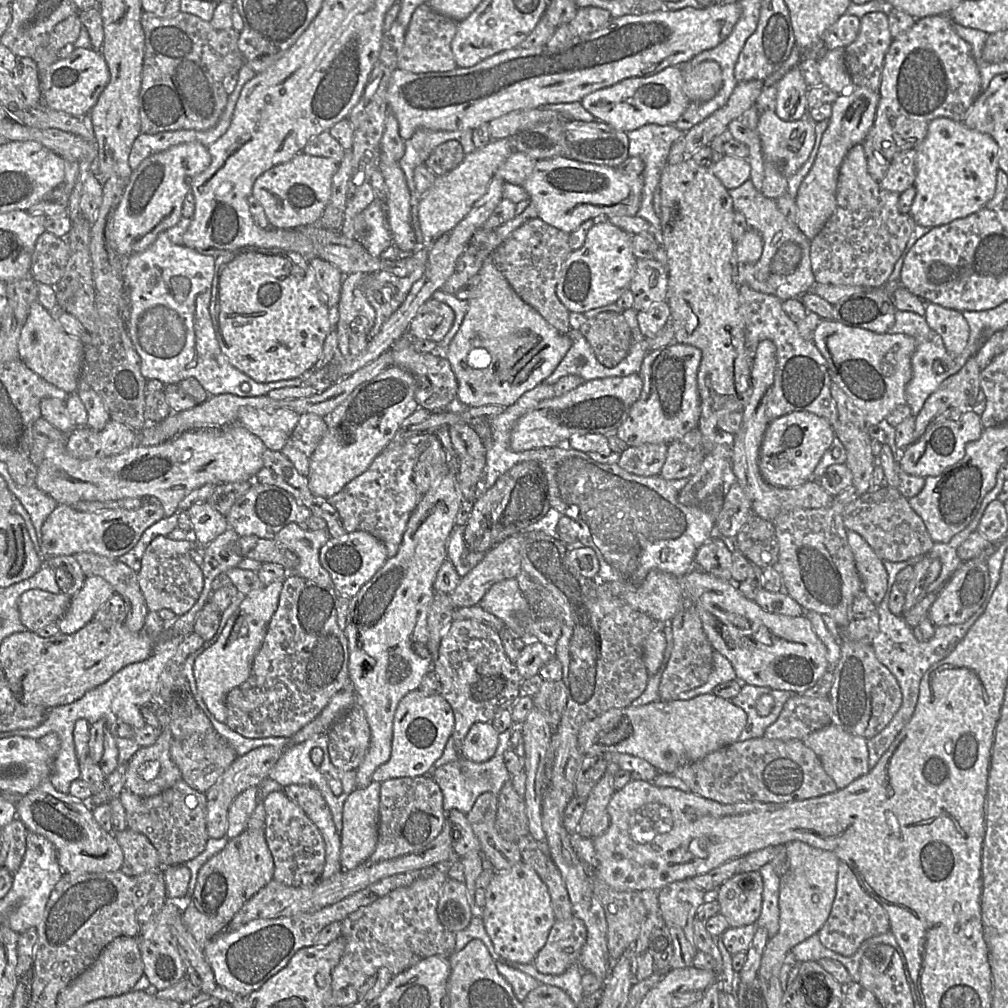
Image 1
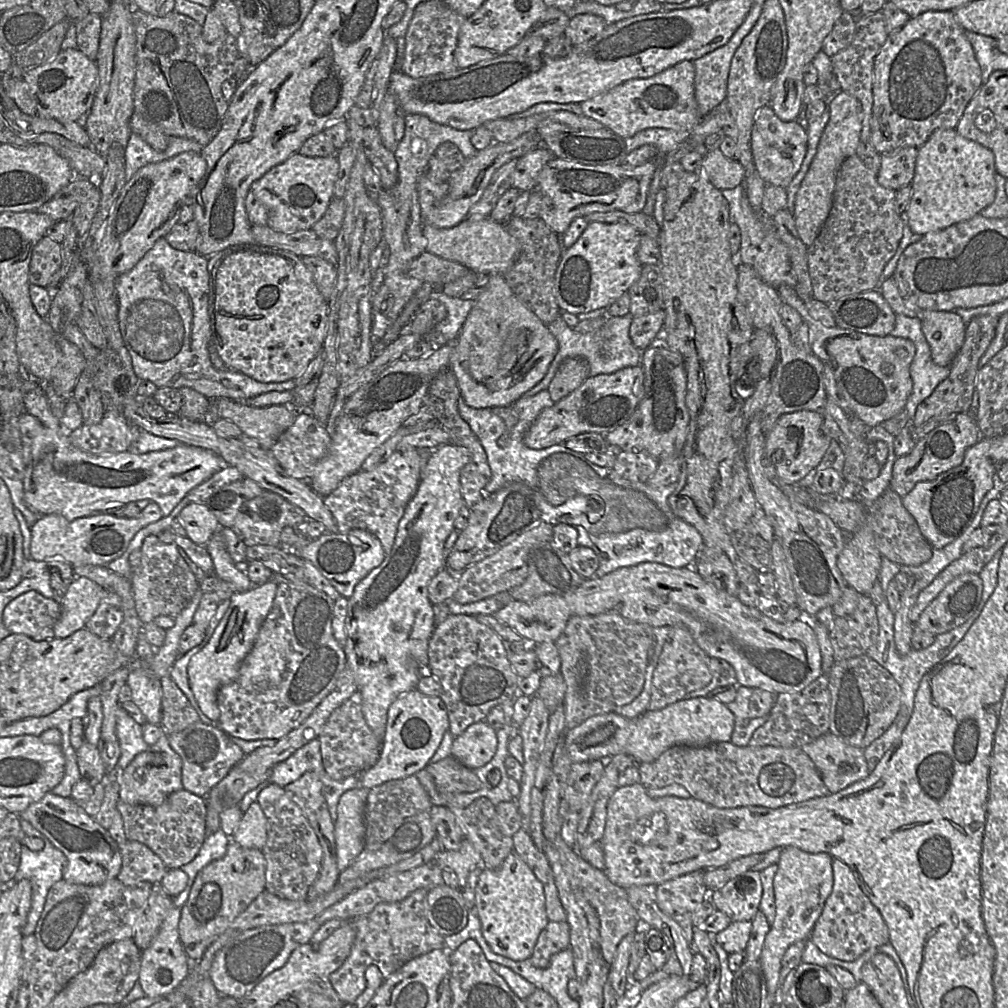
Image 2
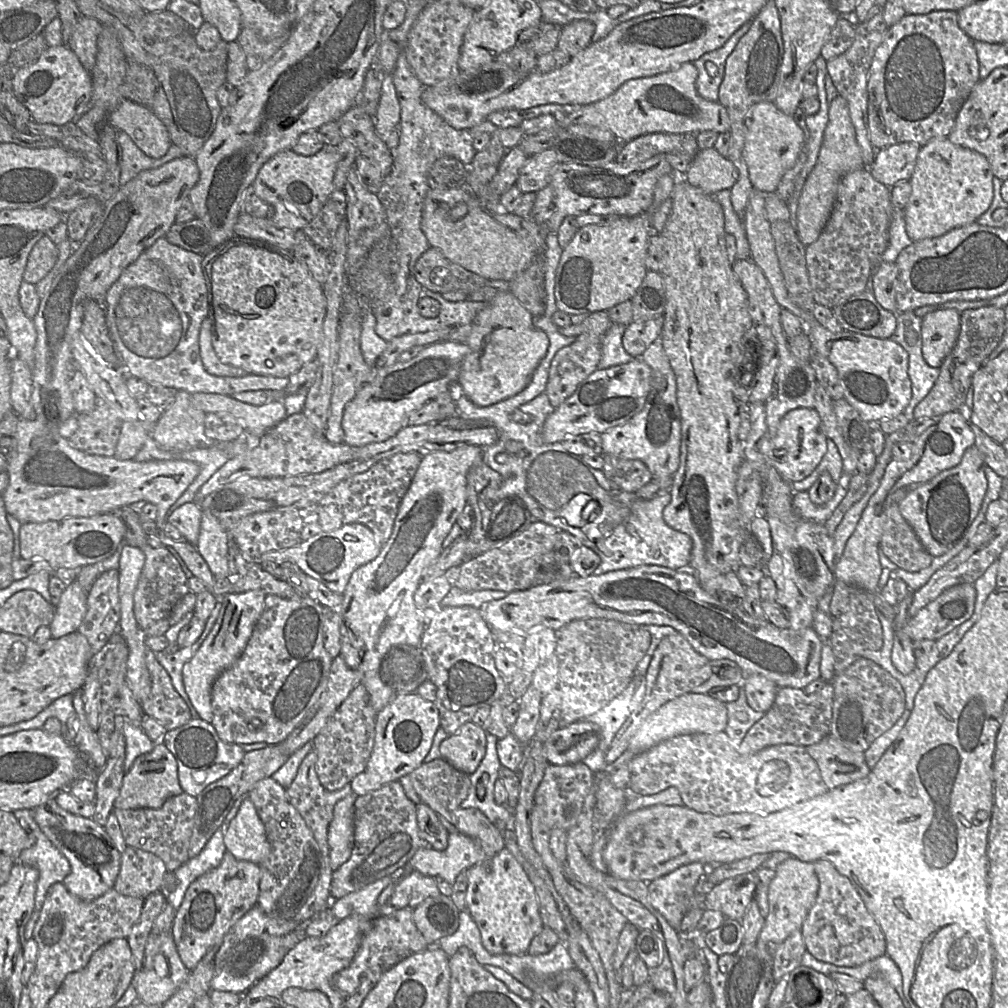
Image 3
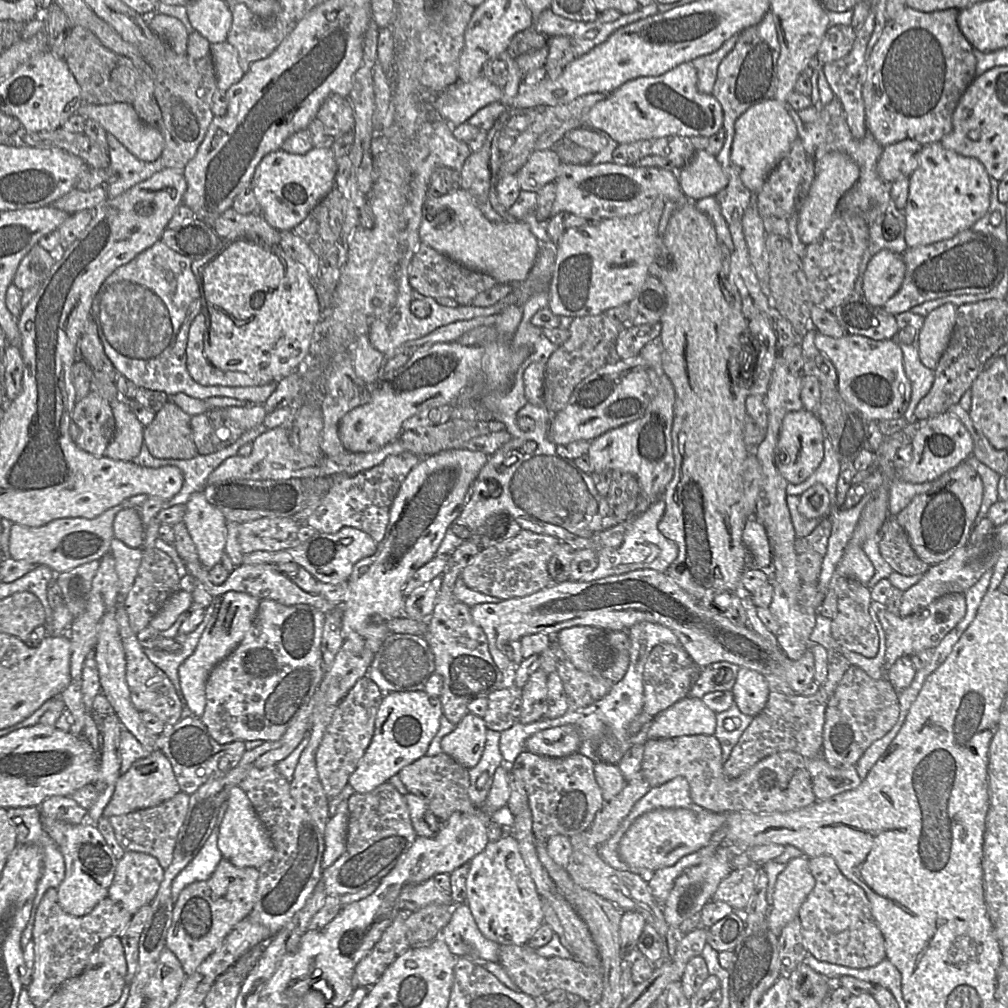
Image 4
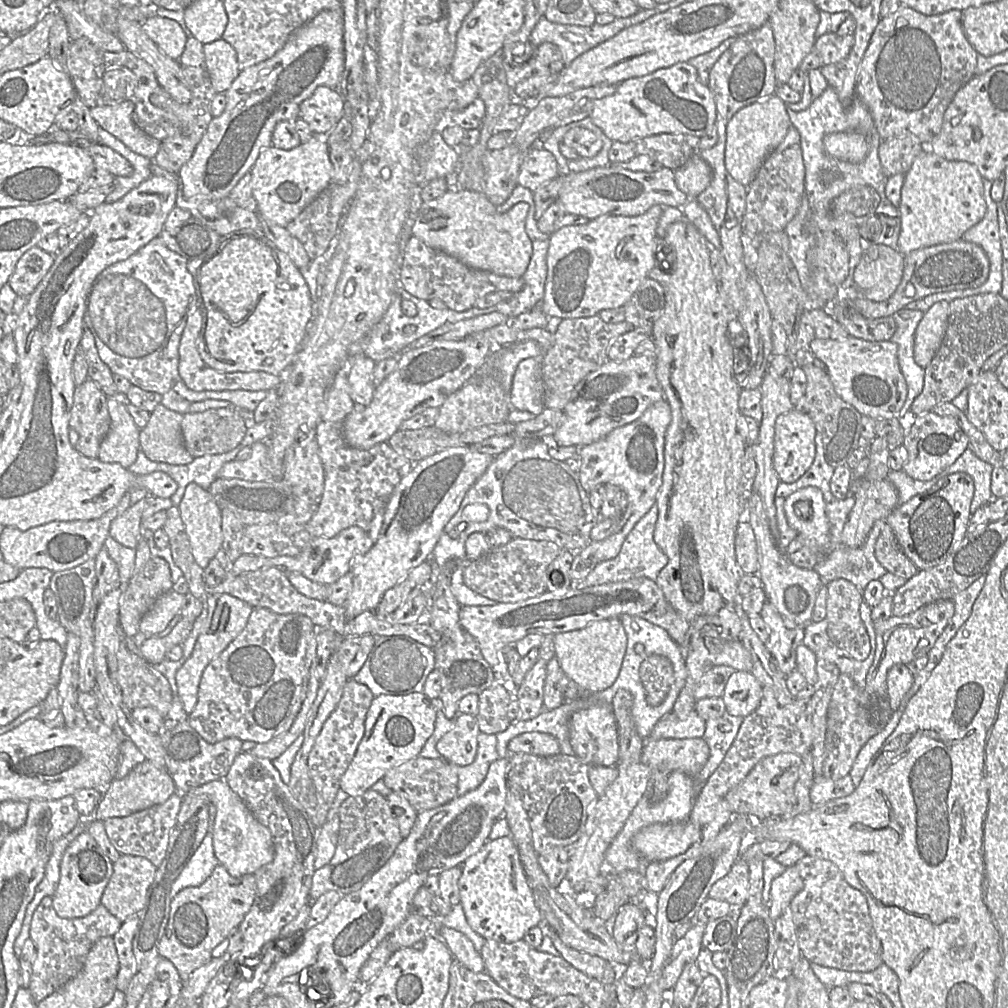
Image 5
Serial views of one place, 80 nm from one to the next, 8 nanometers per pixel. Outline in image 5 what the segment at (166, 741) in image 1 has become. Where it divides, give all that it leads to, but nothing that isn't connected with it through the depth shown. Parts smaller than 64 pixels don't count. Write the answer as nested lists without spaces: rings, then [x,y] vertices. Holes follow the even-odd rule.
[[[150,761],[137,764],[124,778],[114,779],[102,795],[94,819],[105,821],[110,817],[125,817],[132,813],[166,802],[177,788],[172,776],[166,769],[160,769]]]

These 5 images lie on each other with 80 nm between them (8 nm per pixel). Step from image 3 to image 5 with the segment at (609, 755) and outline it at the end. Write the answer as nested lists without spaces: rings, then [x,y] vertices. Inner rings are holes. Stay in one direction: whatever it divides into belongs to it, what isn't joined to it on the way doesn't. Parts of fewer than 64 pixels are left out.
[[[651,655],[641,663],[639,677],[647,703],[657,706],[666,698],[674,683],[672,663],[664,656]]]

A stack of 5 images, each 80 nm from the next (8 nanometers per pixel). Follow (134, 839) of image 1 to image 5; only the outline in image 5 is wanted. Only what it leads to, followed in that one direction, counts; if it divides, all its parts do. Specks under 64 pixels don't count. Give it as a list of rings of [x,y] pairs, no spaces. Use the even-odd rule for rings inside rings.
[[[121,855],[114,863],[101,904],[122,922],[138,915],[146,904],[156,871],[157,867],[144,857]]]

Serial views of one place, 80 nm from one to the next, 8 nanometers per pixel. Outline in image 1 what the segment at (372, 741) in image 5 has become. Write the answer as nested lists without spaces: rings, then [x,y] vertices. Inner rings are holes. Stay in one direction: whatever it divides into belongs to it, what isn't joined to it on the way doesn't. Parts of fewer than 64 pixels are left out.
[[[419,690],[406,694],[398,703],[393,719],[391,755],[372,775],[372,781],[382,783],[400,777],[428,774],[443,754],[454,729],[454,714],[442,695],[426,696]]]

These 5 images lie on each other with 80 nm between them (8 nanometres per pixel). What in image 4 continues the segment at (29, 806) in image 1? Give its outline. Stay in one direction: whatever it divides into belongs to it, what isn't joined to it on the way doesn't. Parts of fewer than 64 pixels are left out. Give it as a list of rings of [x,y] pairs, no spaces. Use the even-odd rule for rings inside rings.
[[[42,819],[48,835],[57,844],[65,861],[65,878],[57,888],[61,908],[73,916],[84,916],[108,896],[118,859],[96,825],[91,822],[70,824],[62,820]]]

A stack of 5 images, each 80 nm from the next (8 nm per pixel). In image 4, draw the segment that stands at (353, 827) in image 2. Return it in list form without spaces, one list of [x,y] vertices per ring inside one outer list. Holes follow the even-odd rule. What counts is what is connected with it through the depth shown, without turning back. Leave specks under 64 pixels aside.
[[[343,800],[337,807],[334,816],[327,822],[324,837],[323,869],[331,866],[345,851],[349,810],[348,800]]]

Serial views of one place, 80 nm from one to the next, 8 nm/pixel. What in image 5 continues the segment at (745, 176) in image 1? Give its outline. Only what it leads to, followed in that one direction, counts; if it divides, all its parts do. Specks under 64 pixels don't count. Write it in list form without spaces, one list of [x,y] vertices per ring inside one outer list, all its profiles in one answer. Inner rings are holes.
[[[697,153],[678,169],[674,170],[676,186],[688,198],[695,199],[712,180],[712,169]]]

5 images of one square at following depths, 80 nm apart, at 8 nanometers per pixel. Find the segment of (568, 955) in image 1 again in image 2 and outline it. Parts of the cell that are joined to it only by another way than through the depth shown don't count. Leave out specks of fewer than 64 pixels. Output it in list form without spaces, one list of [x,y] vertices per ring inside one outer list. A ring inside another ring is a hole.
[[[549,922],[540,933],[530,959],[535,967],[544,969],[549,966],[555,954],[568,948],[570,948],[568,922]]]

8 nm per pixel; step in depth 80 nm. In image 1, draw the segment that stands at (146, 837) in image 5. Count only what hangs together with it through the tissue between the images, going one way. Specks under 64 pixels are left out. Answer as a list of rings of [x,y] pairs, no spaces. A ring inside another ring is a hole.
[[[183,779],[155,796],[141,797],[124,789],[118,798],[125,809],[127,828],[149,839],[157,851],[162,867],[185,864],[205,850],[209,839],[206,794],[192,789]]]

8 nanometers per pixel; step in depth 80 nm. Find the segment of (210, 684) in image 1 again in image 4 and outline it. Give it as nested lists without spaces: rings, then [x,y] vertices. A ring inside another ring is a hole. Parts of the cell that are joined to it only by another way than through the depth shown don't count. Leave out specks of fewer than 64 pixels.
[[[229,591],[213,598],[208,608],[213,609],[213,616],[205,628],[195,651],[180,666],[178,670],[181,690],[185,697],[187,706],[192,714],[201,717],[206,706],[206,682],[212,669],[225,659],[242,641],[249,630],[260,605],[260,600],[246,593]]]

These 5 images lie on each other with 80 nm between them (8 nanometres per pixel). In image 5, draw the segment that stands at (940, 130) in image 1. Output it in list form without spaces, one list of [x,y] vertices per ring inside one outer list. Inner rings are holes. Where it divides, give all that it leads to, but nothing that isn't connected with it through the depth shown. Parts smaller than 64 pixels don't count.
[[[924,146],[904,175],[898,207],[901,226],[897,250],[907,255],[917,249],[959,240],[984,218],[986,207],[983,178],[975,165],[946,160]]]

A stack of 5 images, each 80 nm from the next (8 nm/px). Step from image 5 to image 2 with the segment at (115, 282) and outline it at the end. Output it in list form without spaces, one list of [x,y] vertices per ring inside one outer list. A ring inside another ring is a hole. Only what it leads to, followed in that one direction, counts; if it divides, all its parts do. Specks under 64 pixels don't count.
[[[159,238],[154,246],[127,272],[116,280],[118,300],[118,323],[123,343],[127,348],[135,374],[139,379],[149,380],[157,387],[180,389],[189,387],[209,400],[229,398],[245,402],[271,391],[293,391],[294,379],[284,382],[262,383],[232,370],[218,370],[211,363],[208,346],[211,342],[209,307],[208,257],[197,252],[173,248],[165,239]]]

